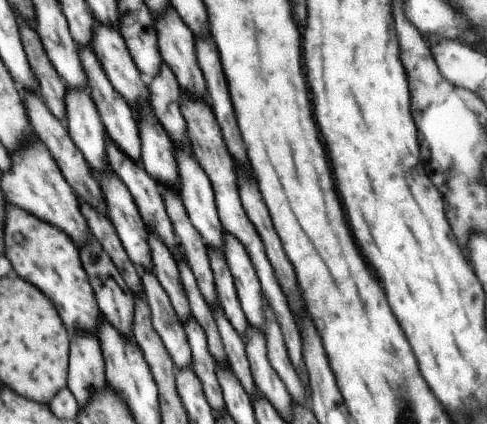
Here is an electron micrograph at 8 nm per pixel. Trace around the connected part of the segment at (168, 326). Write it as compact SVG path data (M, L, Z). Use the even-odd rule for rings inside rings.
M136 266L136 271L142 286L141 294L151 309L152 327L159 333L168 355L173 359L173 364L176 364L177 368L189 367L190 348L168 296L152 271L142 266Z

